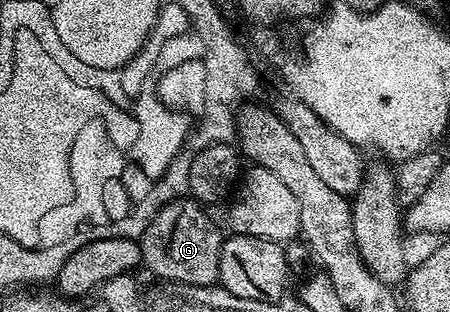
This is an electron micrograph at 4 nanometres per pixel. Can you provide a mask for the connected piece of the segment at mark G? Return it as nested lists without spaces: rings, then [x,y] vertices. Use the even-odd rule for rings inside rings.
[[[188,195],[160,206],[146,231],[138,238],[143,268],[161,277],[159,280],[164,283],[215,286],[220,280],[220,249],[225,234],[220,233],[208,213],[205,206]]]

